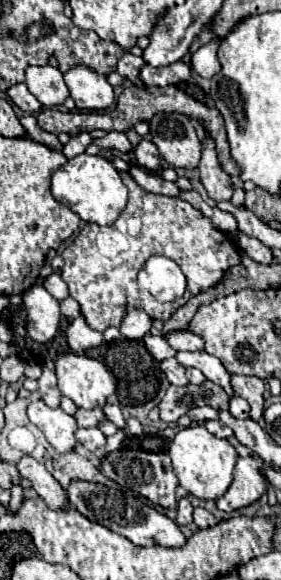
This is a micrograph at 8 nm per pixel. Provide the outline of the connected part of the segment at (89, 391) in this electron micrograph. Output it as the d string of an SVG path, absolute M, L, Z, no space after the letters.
M66 352L56 360L58 388L78 408L98 408L116 390L114 374L98 360Z

